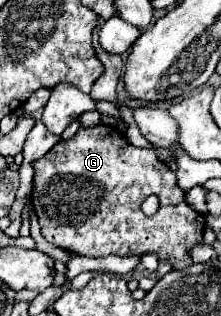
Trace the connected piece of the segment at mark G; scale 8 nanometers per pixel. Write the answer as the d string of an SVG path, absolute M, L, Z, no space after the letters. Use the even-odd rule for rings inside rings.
M103 123L95 127L79 127L71 139L59 141L45 157L33 161L31 167L35 171L31 203L39 217L41 235L55 247L87 257L155 253L159 263L169 263L175 271L193 263L189 249L203 241L205 215L197 213L185 201L185 191L175 187L175 173L169 171L169 167L159 161L151 149L133 147L117 127ZM153 193L159 195L161 207L155 215L147 217L141 213L141 203Z

